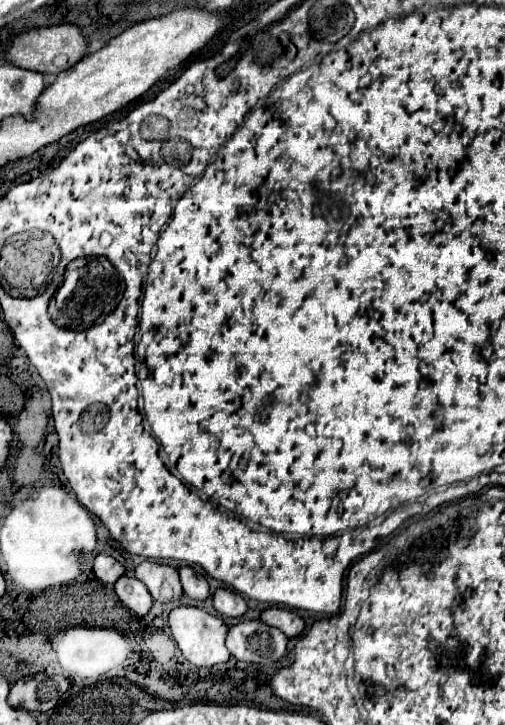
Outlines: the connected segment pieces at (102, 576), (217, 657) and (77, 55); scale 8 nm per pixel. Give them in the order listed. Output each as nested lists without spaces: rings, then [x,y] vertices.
[[[100,553],[100,555],[96,555],[96,559],[94,559],[94,573],[96,573],[96,577],[98,577],[100,581],[112,585],[112,583],[116,583],[116,579],[118,579],[120,575],[124,575],[124,565],[120,565],[114,557]]]
[[[180,605],[170,611],[168,623],[172,629],[172,635],[182,651],[182,655],[194,663],[196,667],[206,667],[206,665],[216,665],[216,663],[226,663],[230,659],[230,651],[224,645],[224,635],[226,635],[226,625],[222,619],[206,613],[200,607],[192,605]]]
[[[56,25],[48,29],[36,29],[18,35],[6,51],[6,59],[22,69],[32,69],[40,73],[62,73],[78,63],[88,51],[88,43],[78,25]]]

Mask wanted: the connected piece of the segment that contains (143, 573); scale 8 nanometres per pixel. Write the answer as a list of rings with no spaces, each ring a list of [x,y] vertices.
[[[142,561],[134,573],[148,587],[150,595],[160,603],[176,601],[182,595],[178,571],[172,565],[162,565],[156,561]]]

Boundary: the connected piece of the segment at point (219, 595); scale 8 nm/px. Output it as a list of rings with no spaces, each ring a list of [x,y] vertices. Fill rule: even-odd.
[[[218,587],[212,595],[212,601],[214,601],[214,609],[226,617],[240,617],[246,611],[244,597],[226,587]]]

